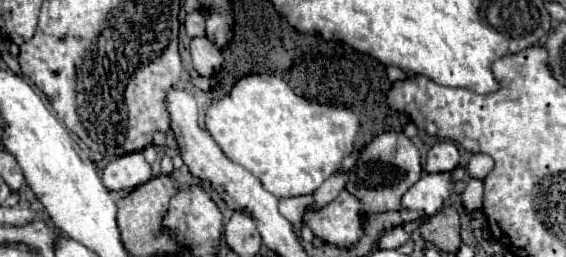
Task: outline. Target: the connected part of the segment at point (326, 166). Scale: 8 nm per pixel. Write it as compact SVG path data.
M252 74L240 78L226 96L212 102L206 110L206 130L212 134L222 152L232 162L250 170L270 194L276 198L292 198L312 194L328 176L336 172L342 158L354 148L358 118L350 110L312 104L306 98L296 96L282 78L272 74Z

